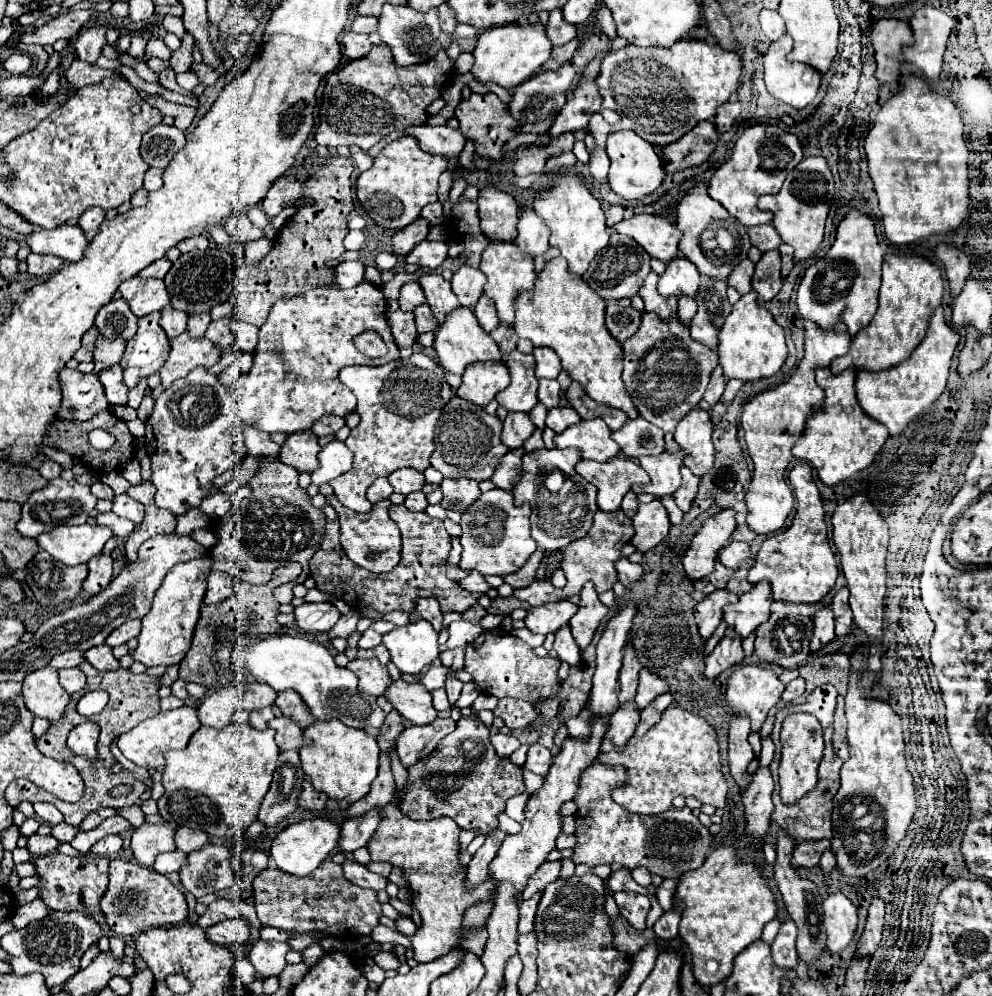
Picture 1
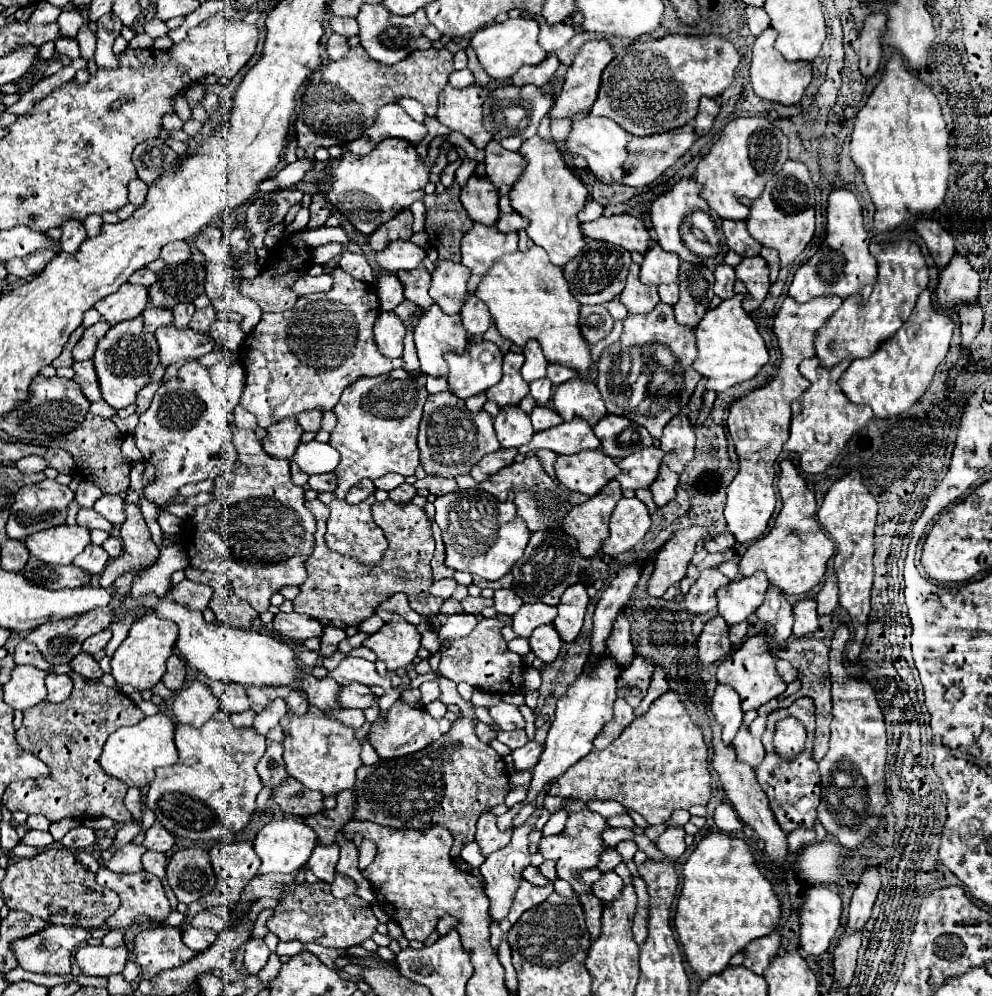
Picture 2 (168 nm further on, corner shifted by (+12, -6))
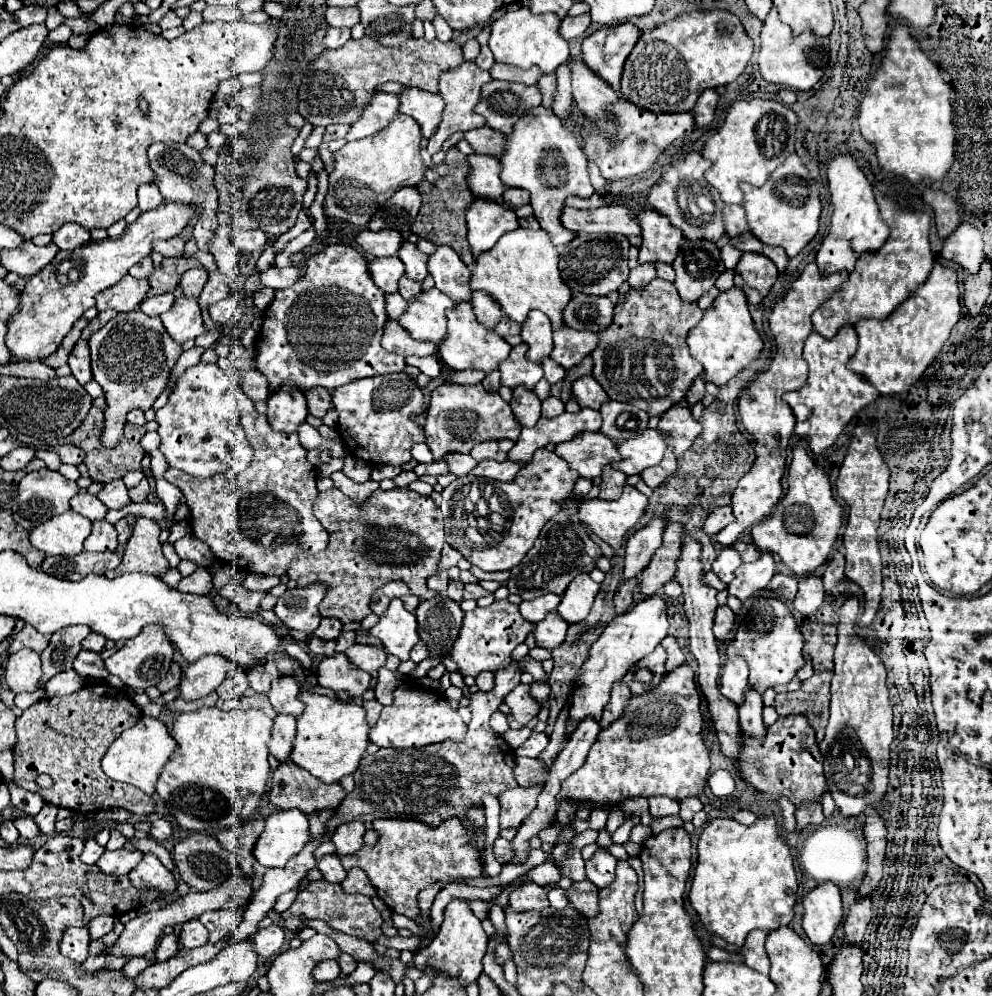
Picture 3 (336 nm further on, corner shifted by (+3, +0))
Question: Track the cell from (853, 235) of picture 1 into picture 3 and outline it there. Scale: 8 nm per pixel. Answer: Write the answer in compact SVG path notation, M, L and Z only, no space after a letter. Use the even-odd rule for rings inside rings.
M851 156L833 158L827 168L827 178L829 178L829 192L833 202L833 216L831 216L829 234L825 236L815 258L815 264L819 266L819 272L823 276L843 270L853 272L855 262L865 252L877 252L879 246L883 246L889 236L889 228L879 218L879 206L871 190L871 184Z

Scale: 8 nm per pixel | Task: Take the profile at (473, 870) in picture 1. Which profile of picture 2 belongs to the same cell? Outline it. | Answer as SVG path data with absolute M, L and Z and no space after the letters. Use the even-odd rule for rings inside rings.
M484 812L478 820L478 830L476 830L476 842L482 848L482 854L488 856L500 848L504 848L510 842L512 830L500 832L496 826L496 816L492 812Z

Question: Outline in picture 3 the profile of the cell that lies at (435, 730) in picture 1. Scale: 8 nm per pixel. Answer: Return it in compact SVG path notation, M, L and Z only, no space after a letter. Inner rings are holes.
M403 684L393 692L393 704L381 710L377 724L369 730L369 740L379 748L421 748L445 740L463 740L467 724L449 706L449 702L433 690L415 690Z

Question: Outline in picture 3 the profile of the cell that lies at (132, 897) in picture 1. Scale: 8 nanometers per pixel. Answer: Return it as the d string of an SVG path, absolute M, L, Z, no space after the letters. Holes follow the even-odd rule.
M153 854L143 856L139 866L129 872L129 880L141 892L157 890L159 892L157 898L165 898L165 896L173 894L177 888L173 874Z

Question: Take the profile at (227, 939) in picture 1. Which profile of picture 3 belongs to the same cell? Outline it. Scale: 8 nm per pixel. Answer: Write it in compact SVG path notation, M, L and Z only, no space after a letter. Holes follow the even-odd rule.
M189 920L181 926L181 936L179 936L181 946L199 948L199 946L205 946L207 940L209 940L207 928L199 920Z

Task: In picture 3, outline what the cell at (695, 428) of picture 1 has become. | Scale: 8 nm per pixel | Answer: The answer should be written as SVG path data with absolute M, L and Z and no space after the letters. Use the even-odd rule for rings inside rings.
M681 402L679 406L673 406L659 418L659 432L669 434L669 446L673 446L673 452L677 458L681 458L695 442L695 438L701 434L701 424L691 416L689 406Z

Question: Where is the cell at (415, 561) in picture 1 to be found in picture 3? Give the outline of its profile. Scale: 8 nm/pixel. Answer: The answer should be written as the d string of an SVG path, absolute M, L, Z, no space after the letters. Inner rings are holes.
M331 488L329 492L321 492L317 496L313 514L329 532L329 544L323 552L315 556L297 558L289 566L287 576L297 584L297 588L305 588L309 584L327 586L327 594L319 604L319 614L323 618L339 618L343 624L361 622L365 616L371 614L371 594L391 580L403 580L409 586L411 594L415 594L419 600L439 596L439 592L427 588L427 578L437 572L437 564L441 560L441 550L445 544L445 532L443 514L429 496L421 496L409 488L393 488L389 492L375 490L375 494L371 494L371 498L365 502L365 508L359 510L343 492Z

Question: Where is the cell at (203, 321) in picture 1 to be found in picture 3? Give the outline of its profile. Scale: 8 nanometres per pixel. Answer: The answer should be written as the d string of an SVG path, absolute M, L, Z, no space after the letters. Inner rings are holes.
M191 268L183 274L179 282L179 290L185 298L199 298L205 282L209 278L209 272L205 268Z

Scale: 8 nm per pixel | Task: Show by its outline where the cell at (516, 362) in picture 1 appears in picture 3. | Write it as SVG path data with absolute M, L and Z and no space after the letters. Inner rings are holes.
M521 342L519 346L515 346L507 358L507 362L503 362L503 366L499 366L501 372L501 386L507 388L517 388L517 386L527 386L529 390L535 388L535 384L543 378L543 368L531 360L527 360L527 344Z

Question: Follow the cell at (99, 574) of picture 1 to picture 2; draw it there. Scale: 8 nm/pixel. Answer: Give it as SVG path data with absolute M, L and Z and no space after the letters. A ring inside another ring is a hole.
M88 544L84 548L84 552L78 554L74 560L76 566L80 566L82 570L86 570L90 574L100 574L104 570L106 562L108 562L106 550L102 546L96 546L96 544Z

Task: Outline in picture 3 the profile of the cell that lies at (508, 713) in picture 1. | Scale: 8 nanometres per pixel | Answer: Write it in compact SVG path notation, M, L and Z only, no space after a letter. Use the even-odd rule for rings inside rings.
M519 684L513 692L509 692L509 694L505 696L503 702L511 708L513 718L515 718L519 724L523 724L523 726L527 726L529 720L533 720L533 718L539 714L539 710L541 710L541 706L531 698L527 684Z

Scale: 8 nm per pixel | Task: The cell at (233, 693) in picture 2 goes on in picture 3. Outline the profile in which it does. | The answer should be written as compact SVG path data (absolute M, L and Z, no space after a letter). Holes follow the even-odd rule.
M235 664L229 666L225 680L221 682L221 686L217 688L219 698L223 700L239 700L245 696L245 690L249 688L249 680L247 674L243 670L239 670Z

